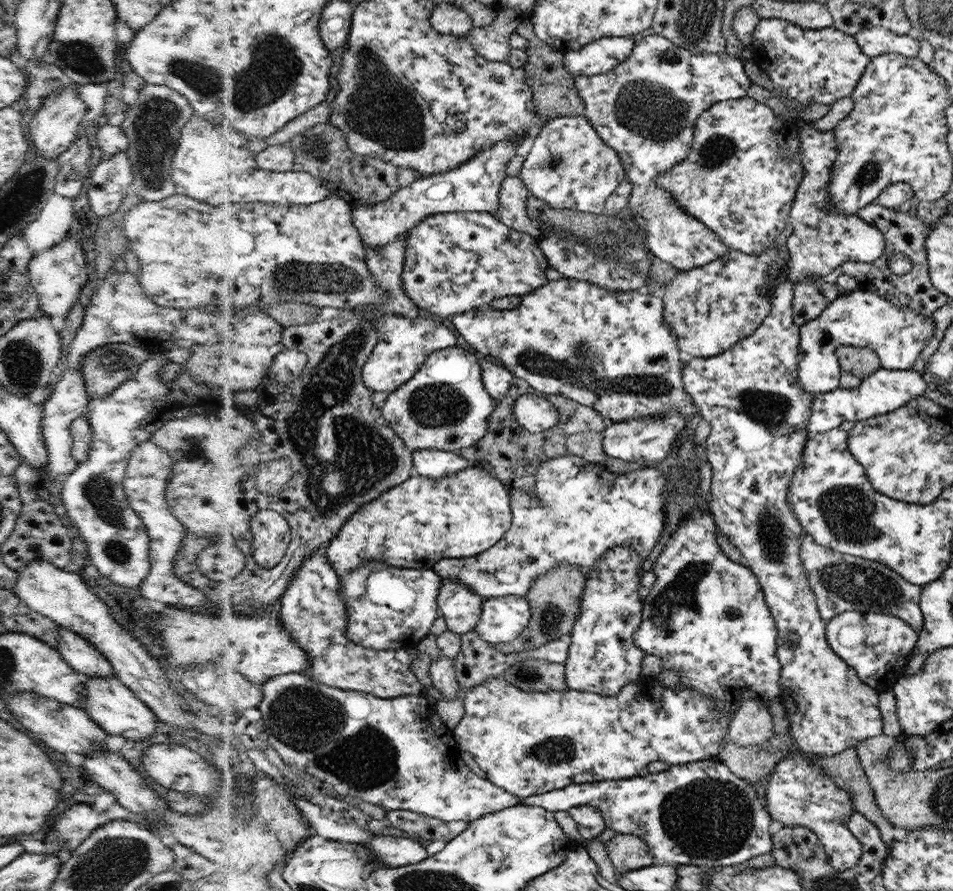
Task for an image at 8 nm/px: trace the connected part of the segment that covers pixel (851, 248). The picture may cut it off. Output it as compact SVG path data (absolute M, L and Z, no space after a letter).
M797 120L797 135L799 136L801 158L806 168L805 180L802 181L793 210L789 214L789 224L793 227L792 234L788 236L787 247L789 250L789 273L787 280L802 282L806 278L818 275L825 280L833 277L837 267L845 263L871 263L885 252L885 238L880 230L862 220L856 215L845 215L840 211L826 210L830 203L829 182L833 171L833 164L837 162L840 151L837 149L837 138L833 131L822 132L816 130L808 122Z

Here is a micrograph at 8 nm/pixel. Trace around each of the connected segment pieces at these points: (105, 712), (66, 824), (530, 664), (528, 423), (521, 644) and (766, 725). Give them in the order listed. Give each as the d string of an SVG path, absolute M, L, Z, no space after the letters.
M90 678L85 682L84 710L107 734L118 734L125 740L141 741L156 732L157 718L126 685L114 678Z
M78 803L76 806L72 806L72 808L68 808L62 816L56 818L56 822L52 826L52 832L44 838L46 853L56 855L56 852L63 846L69 852L72 852L94 830L111 819L107 812L100 812L89 803Z
M528 658L528 660L520 660L518 664L508 665L500 676L506 679L506 682L522 688L522 691L564 692L568 690L564 672L562 664Z
M522 395L517 399L513 413L516 415L515 420L523 426L524 430L531 433L540 433L546 429L552 429L560 421L560 411L554 406L554 403L550 402L549 399L544 399L542 395Z
M562 563L558 568L552 569L548 573L537 576L533 582L532 588L525 597L529 601L532 608L532 620L528 622L528 626L507 645L492 645L496 650L500 650L502 654L509 655L529 651L540 646L546 646L550 642L557 641L562 636L568 636L574 629L574 624L580 616L581 598L584 594L587 578L582 574L579 566L567 566Z
M746 702L729 722L727 738L740 746L752 748L774 734L772 716L766 706Z

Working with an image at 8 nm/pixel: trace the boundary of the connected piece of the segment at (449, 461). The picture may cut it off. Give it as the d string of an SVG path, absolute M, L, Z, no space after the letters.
M415 450L415 474L428 478L443 479L469 469L470 461L459 453L445 450Z

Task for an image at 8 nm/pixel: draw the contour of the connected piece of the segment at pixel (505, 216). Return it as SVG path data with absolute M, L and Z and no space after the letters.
M507 177L502 182L500 198L498 199L498 212L494 214L505 226L512 230L524 232L529 236L541 237L543 232L538 225L533 225L531 219L526 215L526 202L529 191L518 177Z

